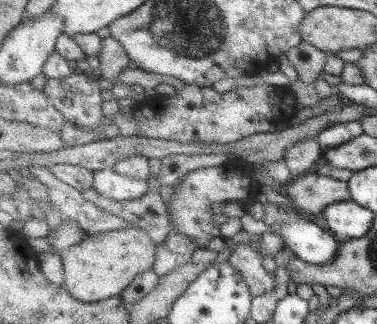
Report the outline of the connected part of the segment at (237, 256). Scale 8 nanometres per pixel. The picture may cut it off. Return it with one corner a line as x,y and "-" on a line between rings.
239,243
229,259
232,265
244,275
255,297
266,295
276,289
276,276
264,267
262,253
254,251
250,243

